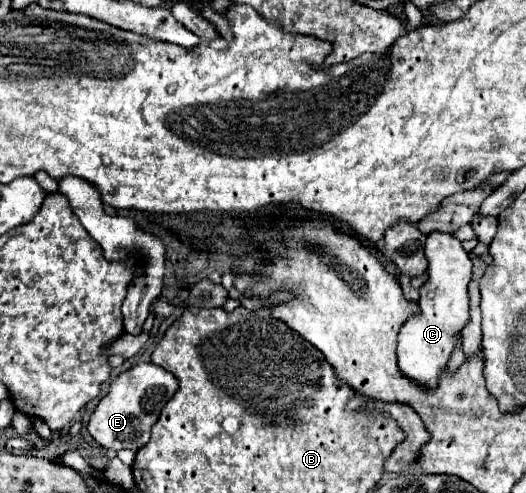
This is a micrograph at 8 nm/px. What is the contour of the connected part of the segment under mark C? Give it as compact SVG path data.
M431 232L425 242L425 256L429 260L427 282L421 286L419 312L409 316L399 332L399 372L417 386L433 390L447 362L457 348L457 334L469 322L469 282L473 278L473 264L461 242L453 234Z

